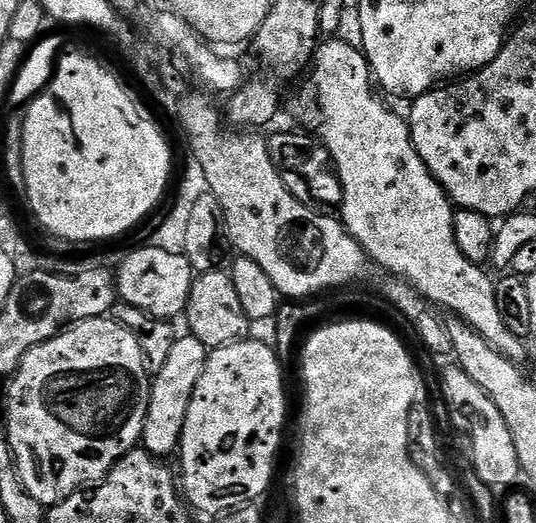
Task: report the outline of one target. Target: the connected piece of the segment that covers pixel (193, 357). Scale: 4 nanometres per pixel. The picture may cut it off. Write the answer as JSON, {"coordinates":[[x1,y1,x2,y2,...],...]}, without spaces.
{"coordinates":[[189,333,183,335,183,339,182,336,175,338,166,364,150,381,148,413,144,417,140,447,155,457,167,457,166,455,173,451,175,454,181,448,184,421,188,421,188,405,192,405,192,393,200,381,200,376,204,374,208,349,196,336]]}

